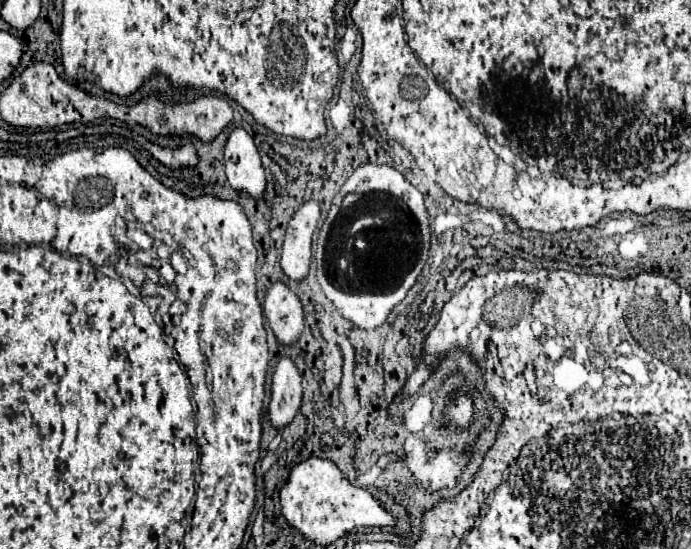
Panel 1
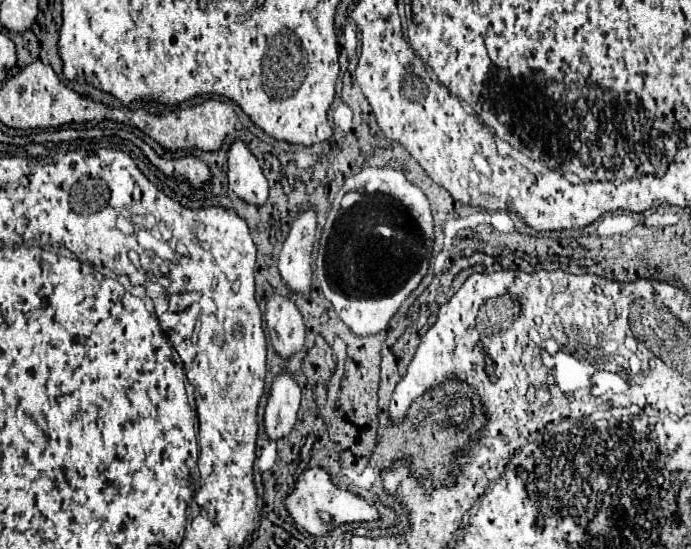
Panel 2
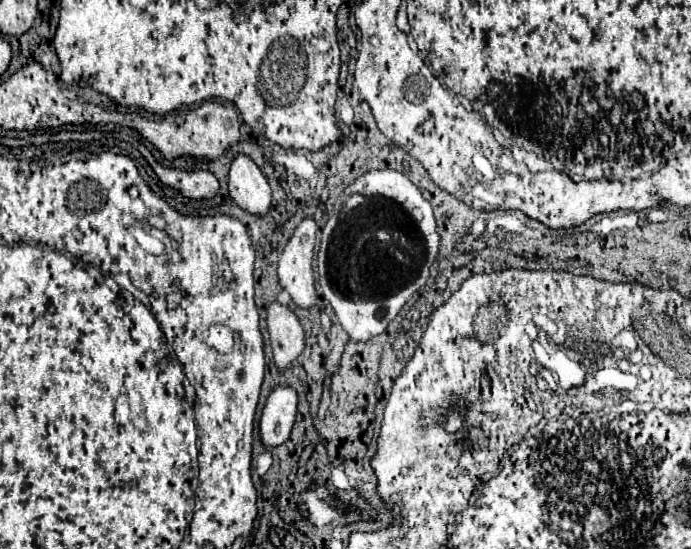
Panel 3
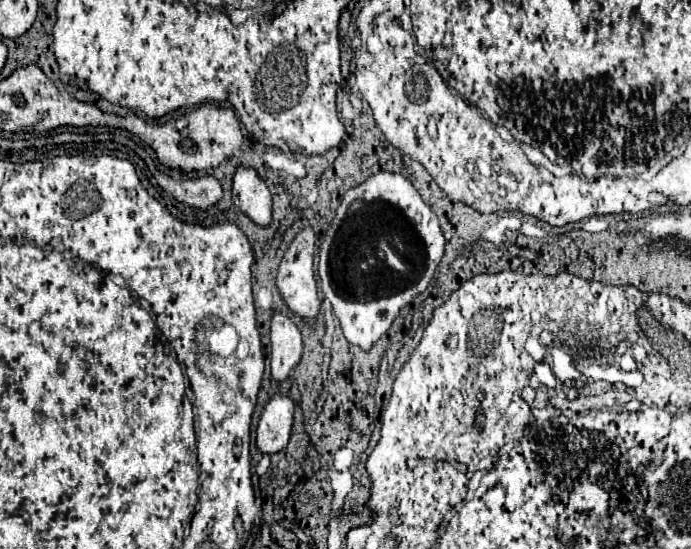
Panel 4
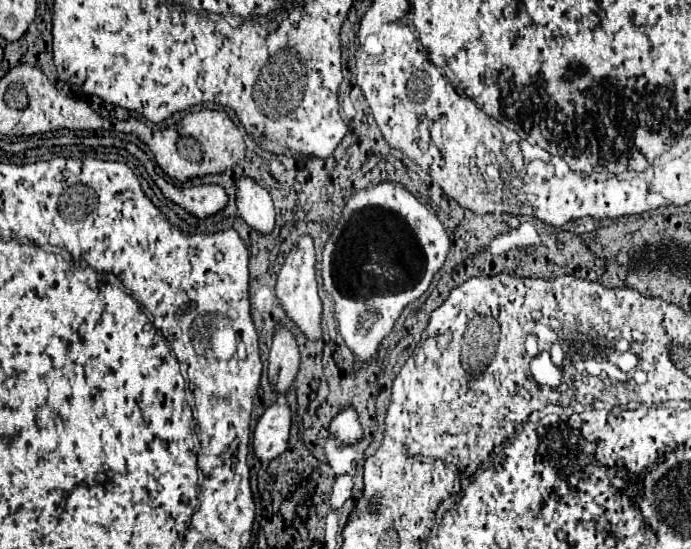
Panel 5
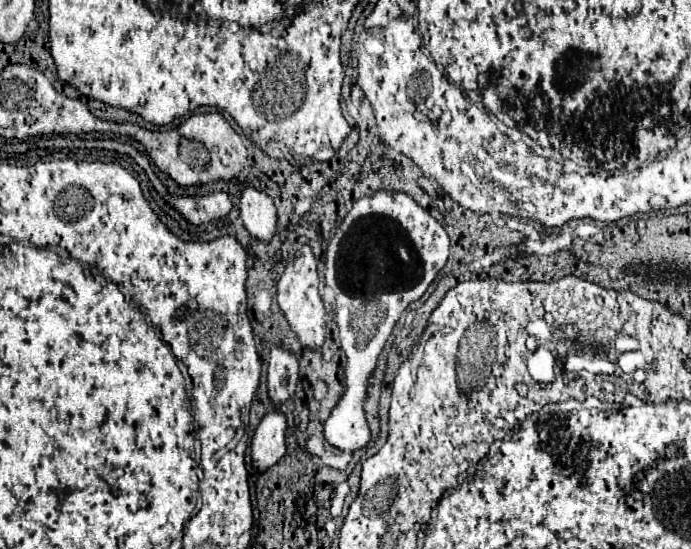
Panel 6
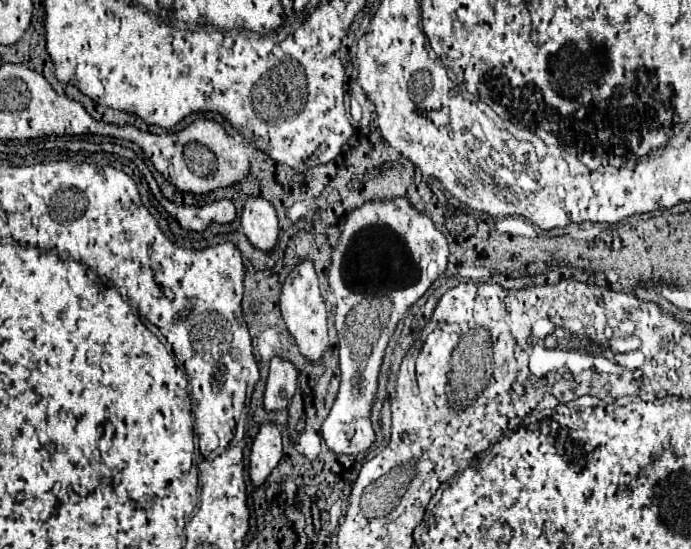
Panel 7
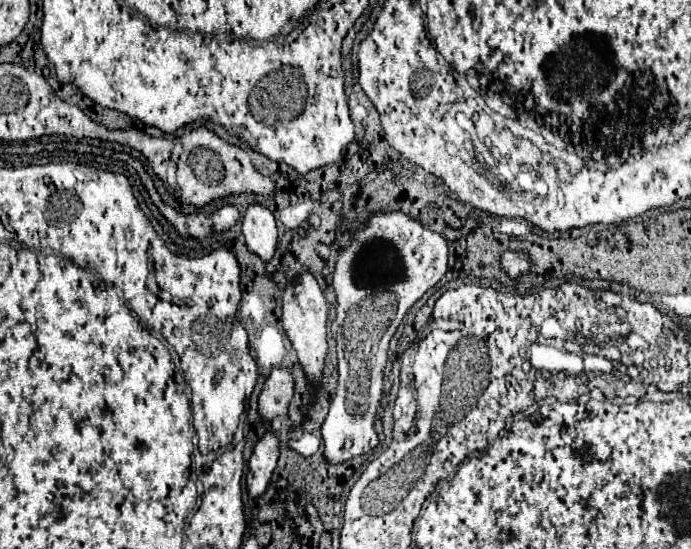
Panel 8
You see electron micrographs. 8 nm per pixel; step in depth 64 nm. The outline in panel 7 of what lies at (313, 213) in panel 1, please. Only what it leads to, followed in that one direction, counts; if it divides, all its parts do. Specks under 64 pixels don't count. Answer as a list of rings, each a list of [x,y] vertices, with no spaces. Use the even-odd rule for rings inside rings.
[[[302,258],[286,276],[282,292],[280,292],[280,310],[282,310],[282,318],[288,326],[288,332],[296,338],[300,352],[310,360],[318,360],[322,356],[322,352],[328,348],[328,332],[326,332],[328,314],[326,314],[326,306],[320,296],[318,276],[316,276],[312,260]]]

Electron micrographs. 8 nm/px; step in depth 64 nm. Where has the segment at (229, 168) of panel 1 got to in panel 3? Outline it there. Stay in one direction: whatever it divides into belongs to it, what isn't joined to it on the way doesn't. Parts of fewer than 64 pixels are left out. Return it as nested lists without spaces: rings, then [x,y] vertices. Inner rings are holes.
[[[236,154],[230,166],[230,198],[252,214],[266,214],[270,208],[270,186],[260,168],[246,154]]]

